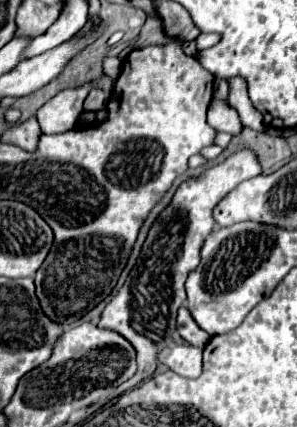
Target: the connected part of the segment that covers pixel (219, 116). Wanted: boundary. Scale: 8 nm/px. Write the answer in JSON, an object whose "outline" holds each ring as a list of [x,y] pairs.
{"outline":[[[214,99],[210,103],[208,125],[214,127],[214,129],[218,129],[218,131],[230,133],[230,135],[240,135],[242,129],[244,129],[238,111],[234,107],[230,107],[224,99]]]}

